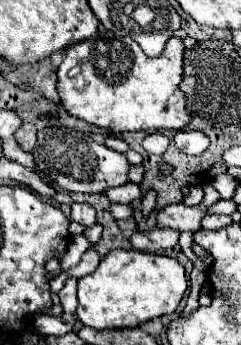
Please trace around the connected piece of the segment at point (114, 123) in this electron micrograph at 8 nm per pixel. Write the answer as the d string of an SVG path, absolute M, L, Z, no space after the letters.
M97 32L67 50L65 60L57 68L59 100L69 114L103 130L181 130L191 120L185 110L185 96L179 90L183 52L185 46L175 36L169 38L161 56L149 58L133 38Z

